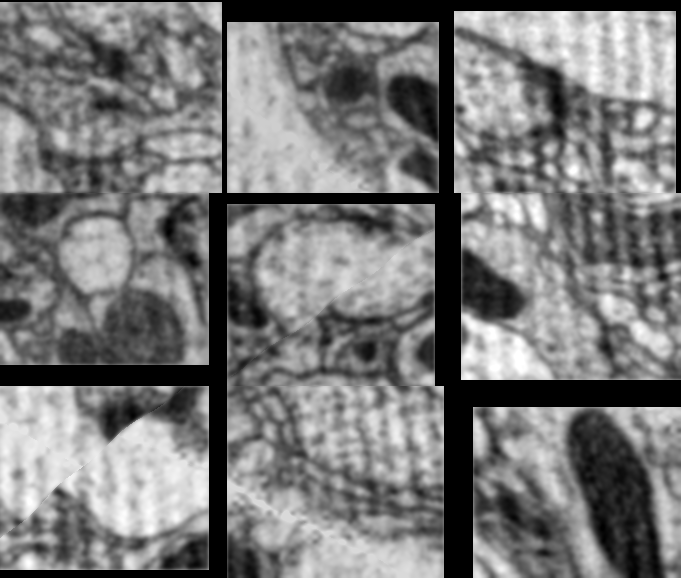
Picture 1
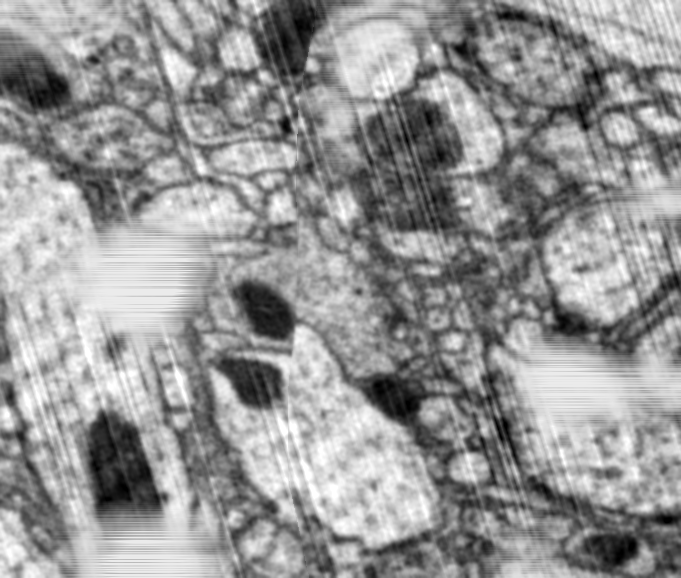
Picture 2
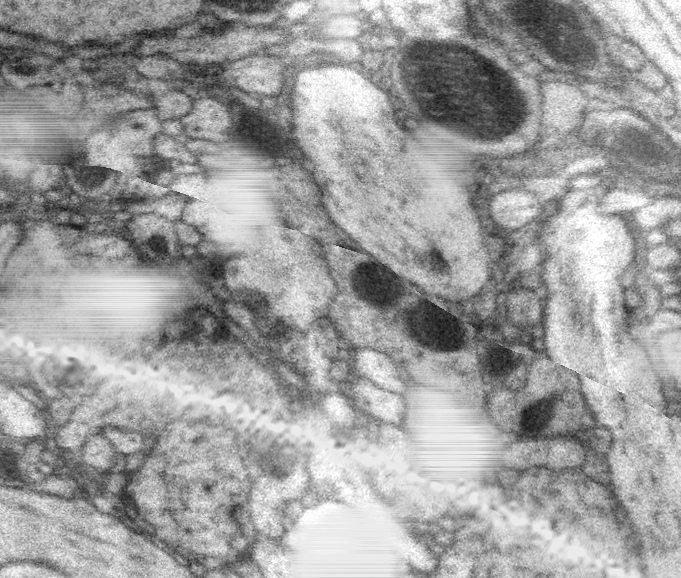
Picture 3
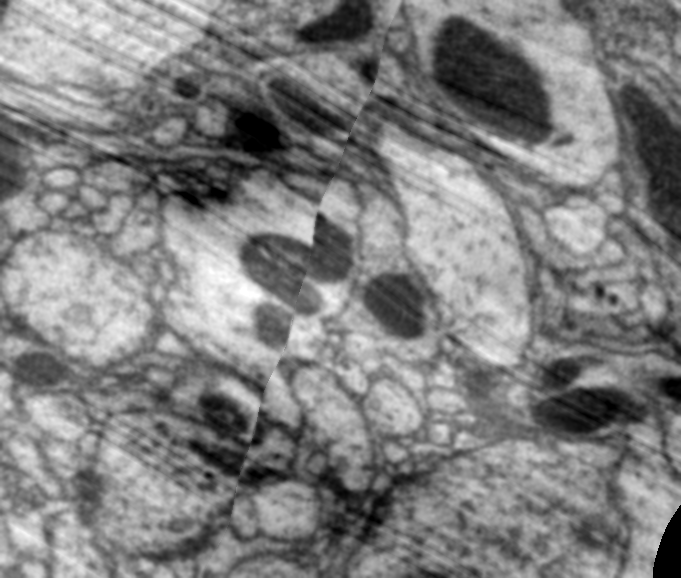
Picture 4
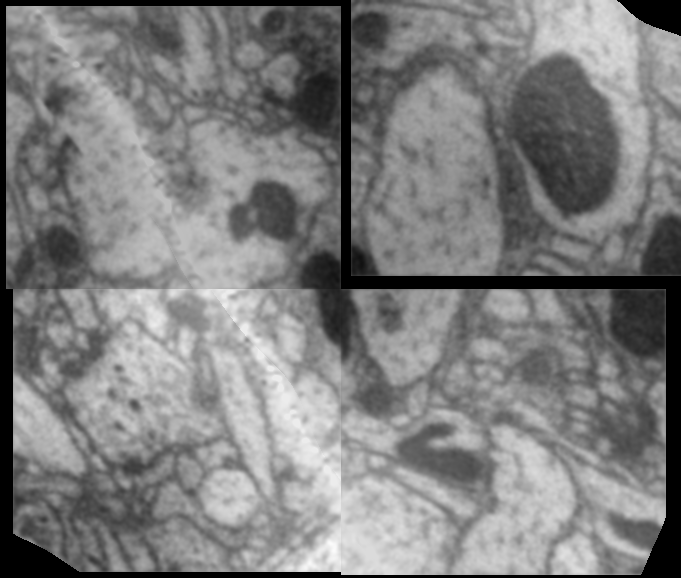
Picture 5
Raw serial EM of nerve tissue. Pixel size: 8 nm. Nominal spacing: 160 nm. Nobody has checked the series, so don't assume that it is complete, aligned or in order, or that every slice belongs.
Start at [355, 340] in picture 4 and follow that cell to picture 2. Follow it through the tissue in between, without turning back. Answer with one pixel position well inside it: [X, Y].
[280, 207]

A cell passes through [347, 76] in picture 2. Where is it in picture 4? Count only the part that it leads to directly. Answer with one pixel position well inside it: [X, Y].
[289, 510]

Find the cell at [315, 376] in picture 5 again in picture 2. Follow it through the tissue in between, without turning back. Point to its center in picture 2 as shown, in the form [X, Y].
[205, 209]

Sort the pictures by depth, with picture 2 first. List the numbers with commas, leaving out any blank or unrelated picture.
2, 1, 3, 5, 4

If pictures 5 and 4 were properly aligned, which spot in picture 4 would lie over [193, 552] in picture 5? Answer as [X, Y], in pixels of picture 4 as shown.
[273, 577]

